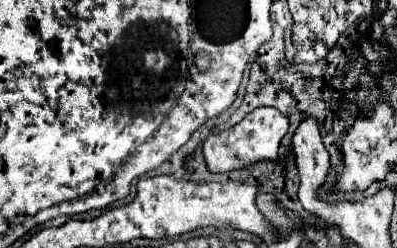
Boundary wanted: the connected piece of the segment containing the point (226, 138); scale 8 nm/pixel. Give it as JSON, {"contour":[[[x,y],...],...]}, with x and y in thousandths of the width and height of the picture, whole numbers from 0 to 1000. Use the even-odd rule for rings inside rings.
{"contour":[[[690,431],[640,440],[584,520],[544,536],[544,544],[524,544],[524,560],[509,577],[519,665],[534,698],[569,698],[569,690],[589,690],[589,681],[635,665],[655,641],[695,649],[705,569],[720,536],[725,536],[725,480],[705,448],[695,448]]]}

